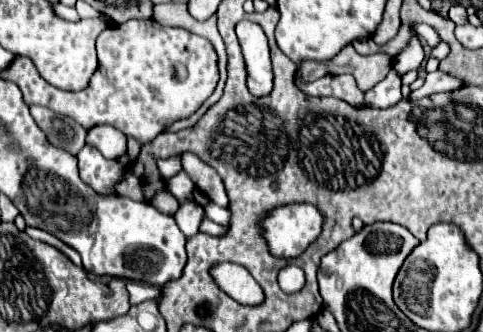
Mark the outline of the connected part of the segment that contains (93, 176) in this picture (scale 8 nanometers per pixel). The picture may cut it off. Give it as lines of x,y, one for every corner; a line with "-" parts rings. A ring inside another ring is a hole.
83,146
77,154
81,180
87,182
97,194
113,196
117,194
117,184
123,180
125,166
115,160
105,160
99,150
91,146

